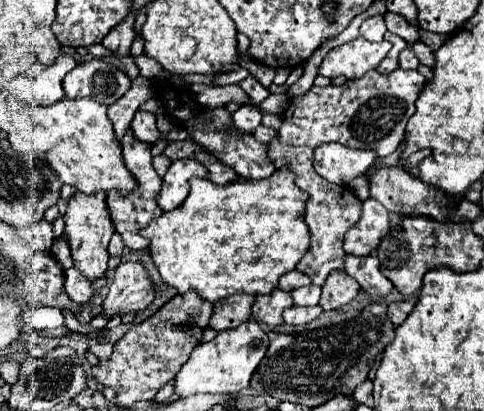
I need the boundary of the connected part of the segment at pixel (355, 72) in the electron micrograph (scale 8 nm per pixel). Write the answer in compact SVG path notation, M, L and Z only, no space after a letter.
M359 36L353 42L329 50L329 54L321 62L319 74L327 78L345 76L347 80L361 78L365 72L377 68L377 64L387 56L389 50L391 44L387 40L379 44L371 44Z

